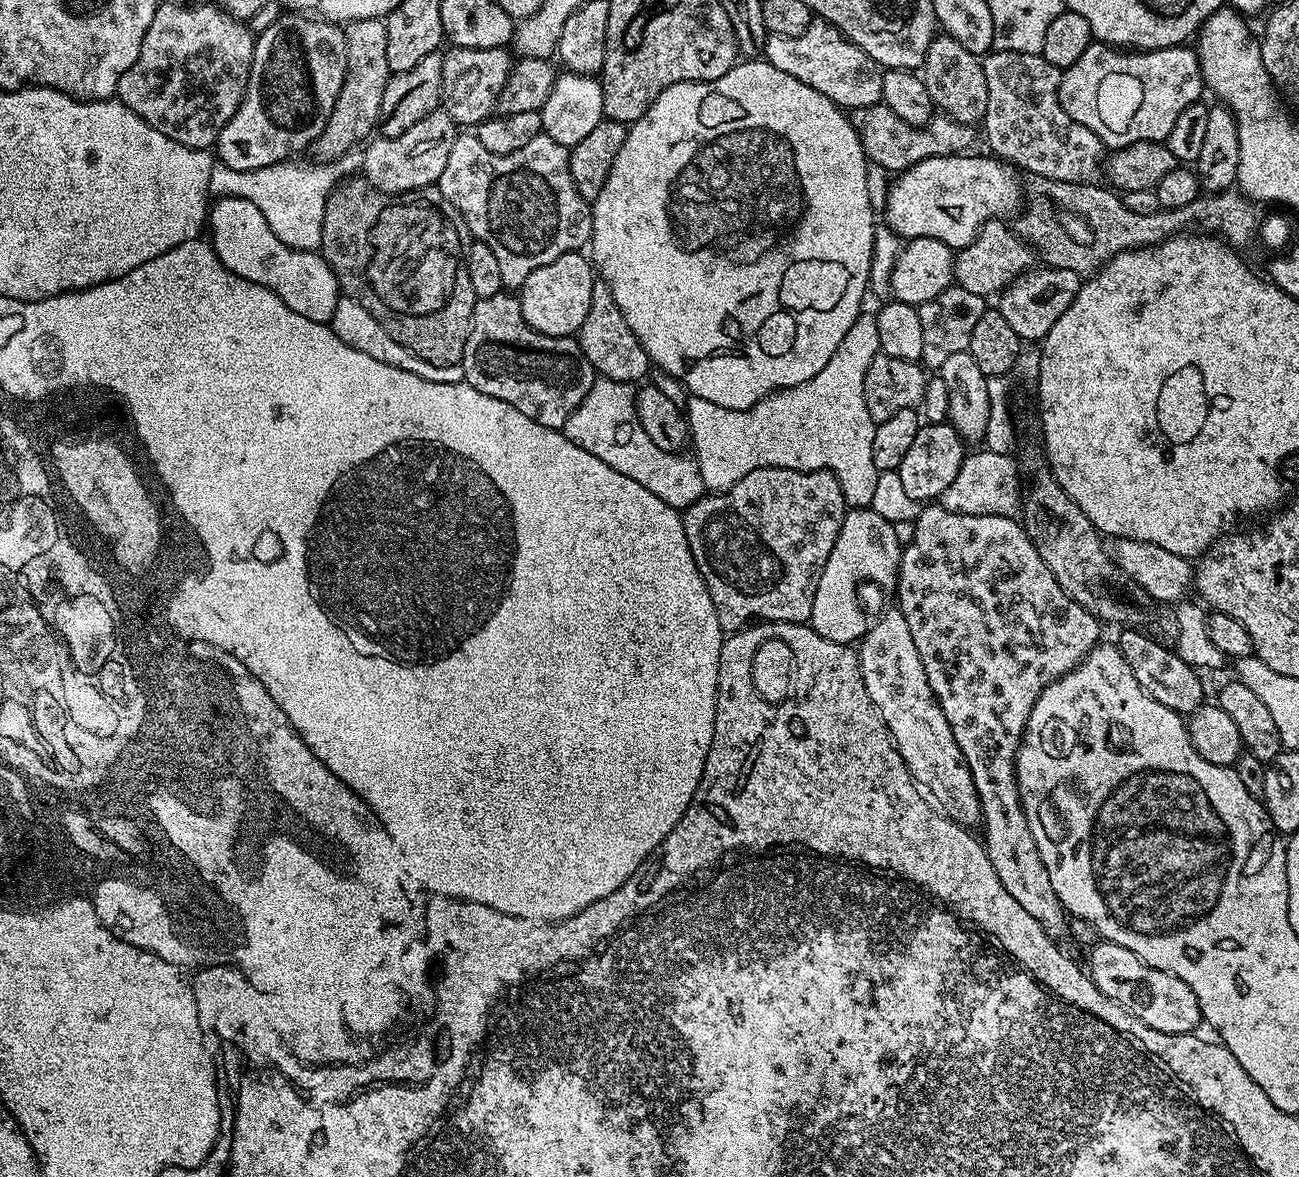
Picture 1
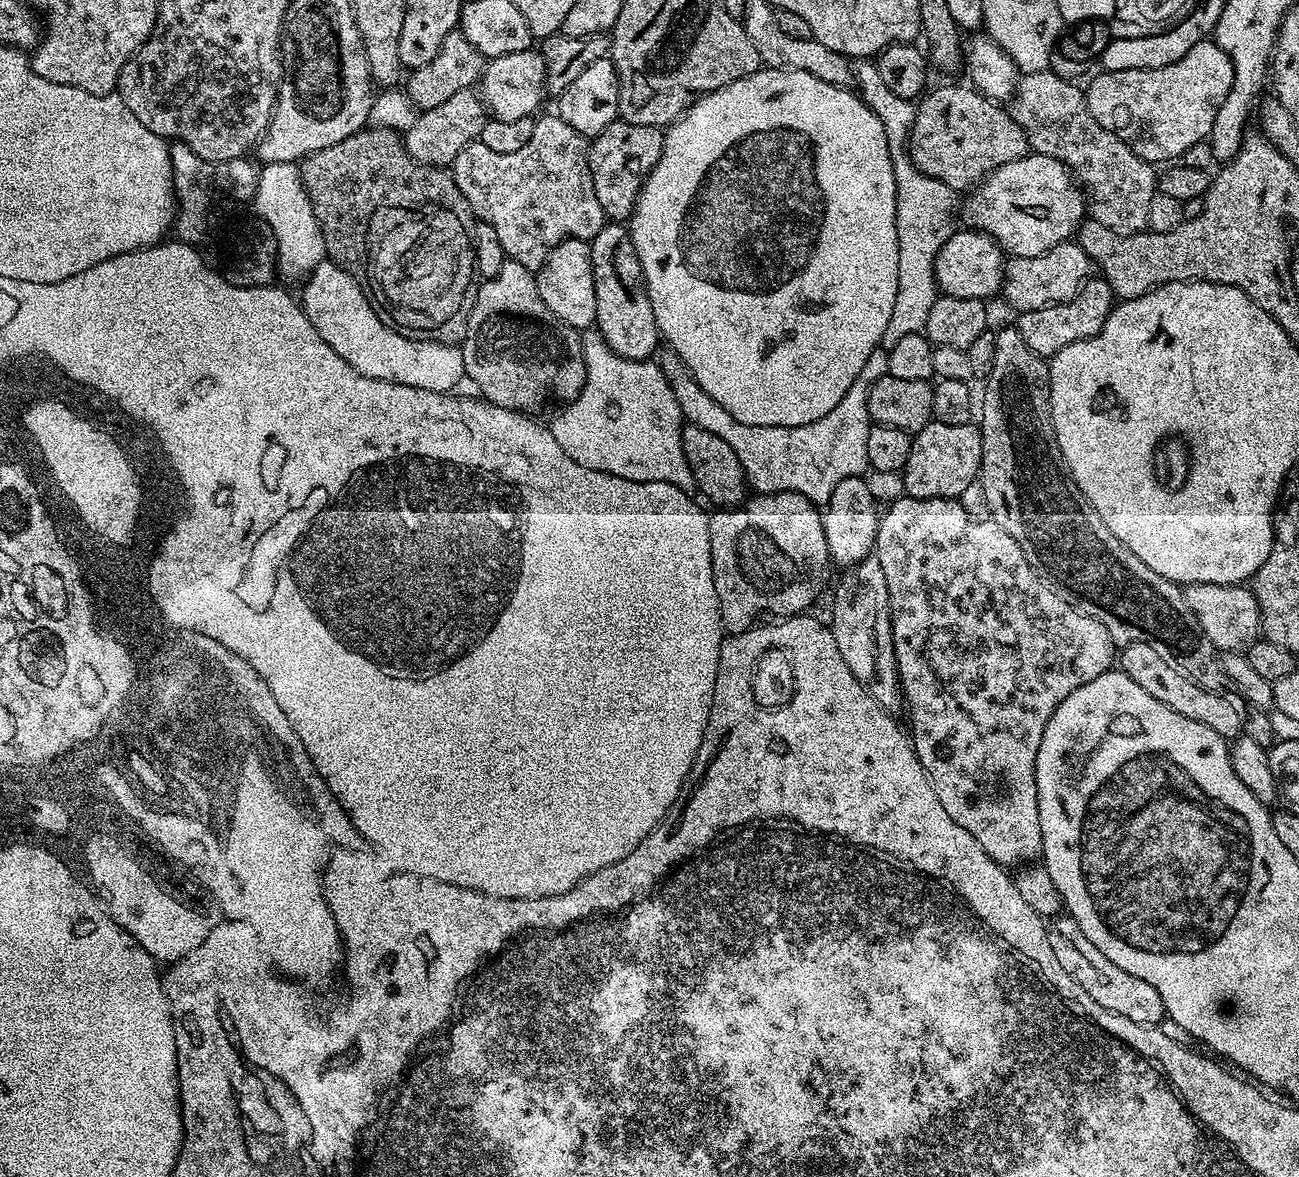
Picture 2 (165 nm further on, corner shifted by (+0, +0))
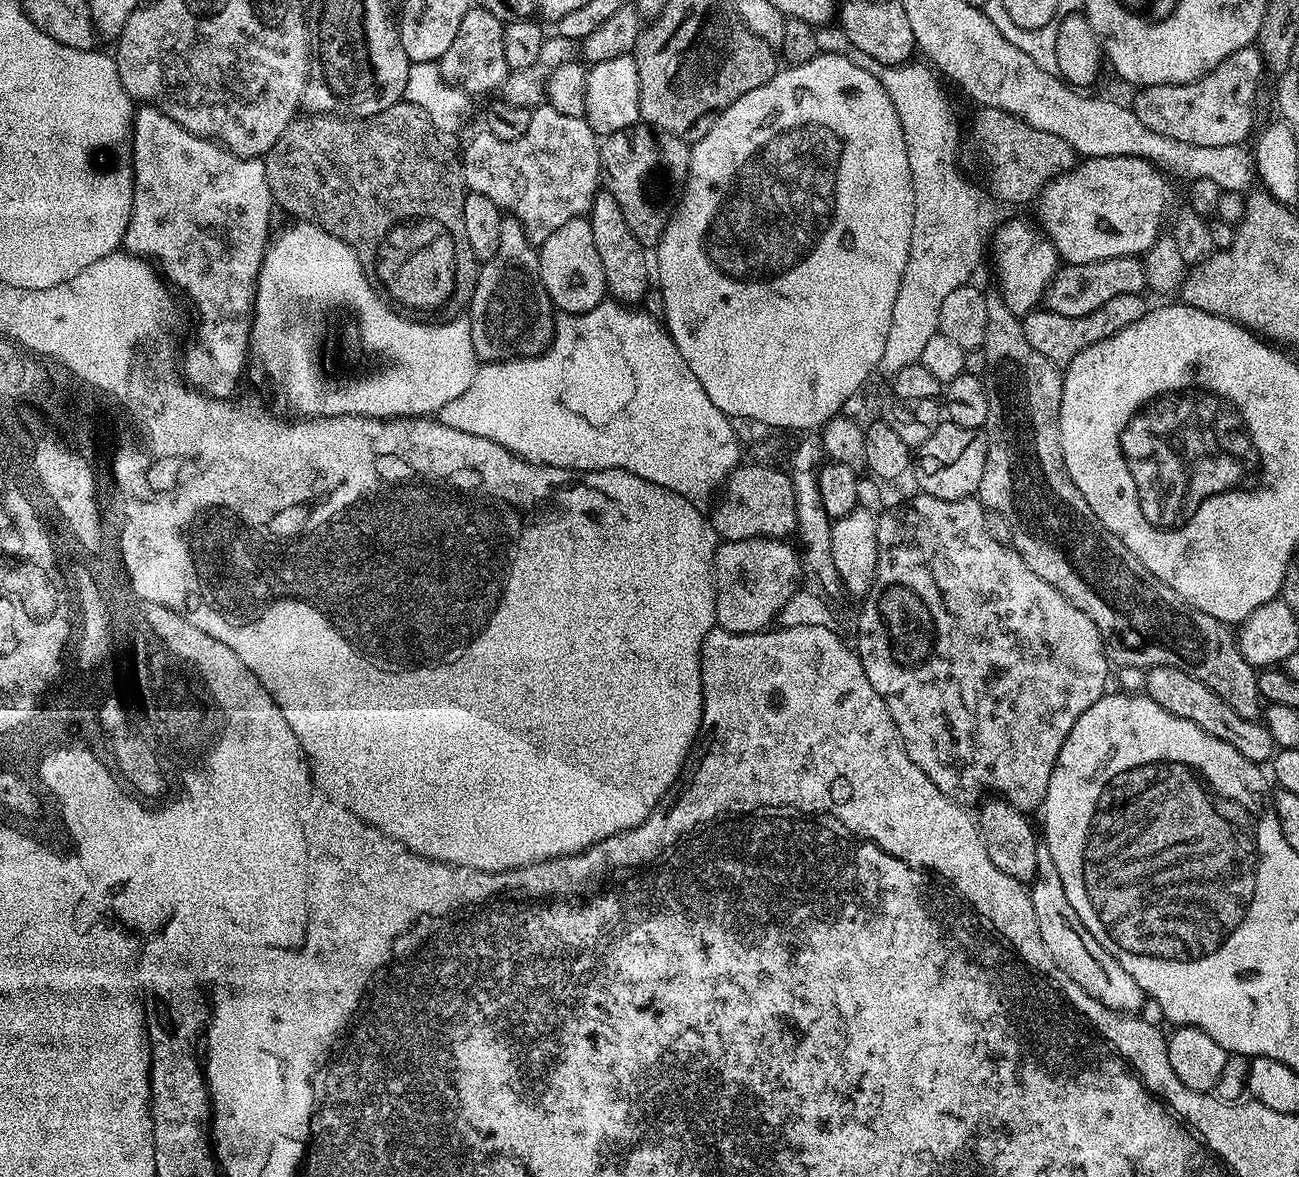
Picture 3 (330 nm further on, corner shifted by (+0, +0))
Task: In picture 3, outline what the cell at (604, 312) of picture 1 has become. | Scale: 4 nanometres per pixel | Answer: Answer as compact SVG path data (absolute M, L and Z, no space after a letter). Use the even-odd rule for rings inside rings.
M607 190L596 193L590 213L594 242L598 249L598 258L602 258L602 274L606 274L607 295L611 299L629 306L636 306L643 301L650 287L650 256L645 245L634 238L630 226L626 226L626 214L618 206L618 198Z

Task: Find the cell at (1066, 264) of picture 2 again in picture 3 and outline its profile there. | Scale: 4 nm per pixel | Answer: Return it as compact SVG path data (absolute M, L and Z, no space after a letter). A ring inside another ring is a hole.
M1119 256L1089 264L1064 264L1052 279L1046 293L1047 311L1066 314L1066 318L1082 318L1098 306L1106 306L1118 294L1141 294L1145 291L1148 275L1137 257Z

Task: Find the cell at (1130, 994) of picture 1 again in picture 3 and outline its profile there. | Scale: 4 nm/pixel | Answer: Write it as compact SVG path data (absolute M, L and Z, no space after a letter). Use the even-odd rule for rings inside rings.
M1040 842L1036 846L1036 876L1030 881L1032 905L1034 906L1034 918L1038 918L1038 930L1042 934L1042 942L1054 958L1058 967L1066 973L1074 983L1082 986L1090 998L1102 1002L1111 1012L1121 1014L1136 1014L1141 1011L1145 1002L1145 994L1142 986L1112 956L1112 953L1102 950L1082 926L1082 918L1074 914L1074 906L1070 906L1070 898L1066 898L1066 890L1062 890L1062 878L1058 878L1058 866L1054 866L1054 858L1050 858L1050 850L1047 844Z

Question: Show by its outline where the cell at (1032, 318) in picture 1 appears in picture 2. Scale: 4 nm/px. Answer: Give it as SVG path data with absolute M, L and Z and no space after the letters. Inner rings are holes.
M1089 278L1081 286L1079 294L1070 298L1068 304L1055 304L1042 310L1021 312L1015 317L1014 327L1022 334L1022 342L1026 342L1026 346L1030 346L1034 354L1050 358L1058 354L1058 350L1079 340L1085 340L1087 336L1100 330L1113 307L1112 287L1103 278Z

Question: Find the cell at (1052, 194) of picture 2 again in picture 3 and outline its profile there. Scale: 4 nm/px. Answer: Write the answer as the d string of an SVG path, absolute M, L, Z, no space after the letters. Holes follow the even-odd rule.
M1093 156L1077 163L1070 171L1055 176L1044 187L1034 204L1035 219L1064 264L1089 264L1119 256L1139 257L1150 246L1154 246L1162 235L1160 227L1172 204L1171 182L1173 183L1149 160L1133 156Z

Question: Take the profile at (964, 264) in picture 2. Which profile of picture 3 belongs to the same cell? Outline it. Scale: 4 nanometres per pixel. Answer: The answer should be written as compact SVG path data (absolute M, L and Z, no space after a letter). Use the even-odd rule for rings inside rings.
M1031 219L1008 220L993 236L990 236L990 256L996 263L996 280L1000 297L1018 317L1037 311L1045 299L1062 261L1051 240Z

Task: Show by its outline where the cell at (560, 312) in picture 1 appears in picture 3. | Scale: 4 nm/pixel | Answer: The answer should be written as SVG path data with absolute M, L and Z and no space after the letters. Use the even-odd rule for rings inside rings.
M579 216L570 222L566 222L546 242L538 246L540 254L540 285L546 290L546 294L552 299L553 309L564 314L582 314L586 310L594 310L606 299L608 287L606 286L606 274L602 274L602 258L598 258L598 249L594 242L594 230L591 219Z

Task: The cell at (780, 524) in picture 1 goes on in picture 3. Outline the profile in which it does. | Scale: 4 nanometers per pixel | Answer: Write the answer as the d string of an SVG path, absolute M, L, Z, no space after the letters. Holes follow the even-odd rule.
M759 536L753 540L726 540L717 547L714 557L714 620L728 632L762 632L777 619L786 602L801 587L800 568L802 556L788 545L787 539L774 540L770 536Z

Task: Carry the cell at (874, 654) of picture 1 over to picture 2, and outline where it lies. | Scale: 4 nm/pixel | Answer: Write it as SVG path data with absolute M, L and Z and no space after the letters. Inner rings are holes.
M869 554L855 565L844 576L844 585L836 592L836 601L832 604L832 637L838 642L838 654L842 654L842 662L850 666L850 674L862 682L862 686L872 695L889 714L895 713L895 708L902 704L902 689L900 687L900 671L894 650L894 634L892 633L892 611L890 610L890 594L886 590L886 574L882 574L882 562L878 562L875 554Z

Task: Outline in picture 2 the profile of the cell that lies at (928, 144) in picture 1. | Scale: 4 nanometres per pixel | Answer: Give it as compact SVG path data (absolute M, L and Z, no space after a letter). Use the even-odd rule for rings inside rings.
M948 84L945 88L936 88L930 92L919 101L916 117L908 132L908 156L922 174L950 186L953 190L968 190L991 172L998 170L998 166L1029 155L1028 139L1024 137L1023 130L1007 107L989 100L971 86L962 88L958 84Z

